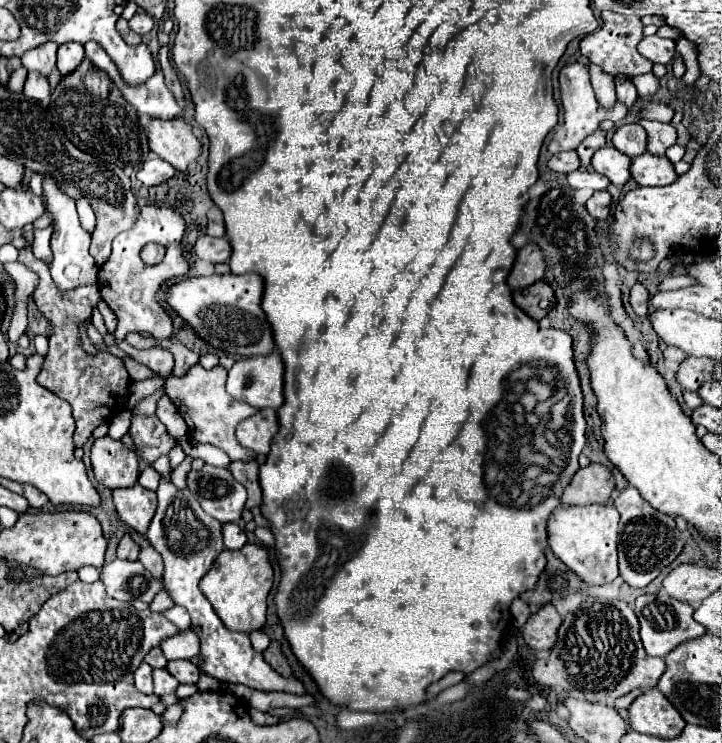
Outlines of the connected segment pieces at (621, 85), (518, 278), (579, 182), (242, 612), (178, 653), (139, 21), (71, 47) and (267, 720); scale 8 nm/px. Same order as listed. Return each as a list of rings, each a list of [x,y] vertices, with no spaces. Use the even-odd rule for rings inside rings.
[[[617,74],[615,76],[615,88],[617,88],[617,100],[623,102],[627,108],[631,108],[633,102],[637,100],[637,90],[635,90],[631,78],[627,78],[623,74]]]
[[[529,242],[525,248],[521,248],[517,252],[517,260],[515,266],[507,278],[507,284],[517,290],[517,288],[527,288],[539,280],[543,280],[547,270],[547,262],[545,262],[545,254],[543,250]]]
[[[575,170],[567,176],[571,188],[591,188],[591,190],[607,190],[607,186],[611,184],[607,176],[597,174],[597,172],[581,172]]]
[[[223,524],[223,542],[227,550],[217,556],[211,570],[201,580],[201,592],[211,602],[215,614],[235,632],[251,632],[265,626],[267,596],[275,578],[267,550],[259,544],[245,544],[245,540],[245,532],[237,524]]]
[[[183,630],[173,634],[171,638],[165,638],[159,648],[163,650],[167,660],[189,660],[199,654],[199,638],[193,630]]]
[[[137,12],[131,20],[129,20],[129,28],[135,32],[135,34],[139,34],[139,36],[143,36],[143,34],[147,34],[151,28],[153,28],[153,18],[147,14],[147,12]]]
[[[67,42],[61,44],[57,50],[57,70],[61,72],[61,76],[73,72],[83,60],[83,46],[77,42]]]
[[[251,708],[249,714],[251,714],[251,720],[255,724],[277,724],[279,722],[279,718],[273,716],[273,714],[269,714],[269,712],[261,712],[261,710],[253,710]]]

